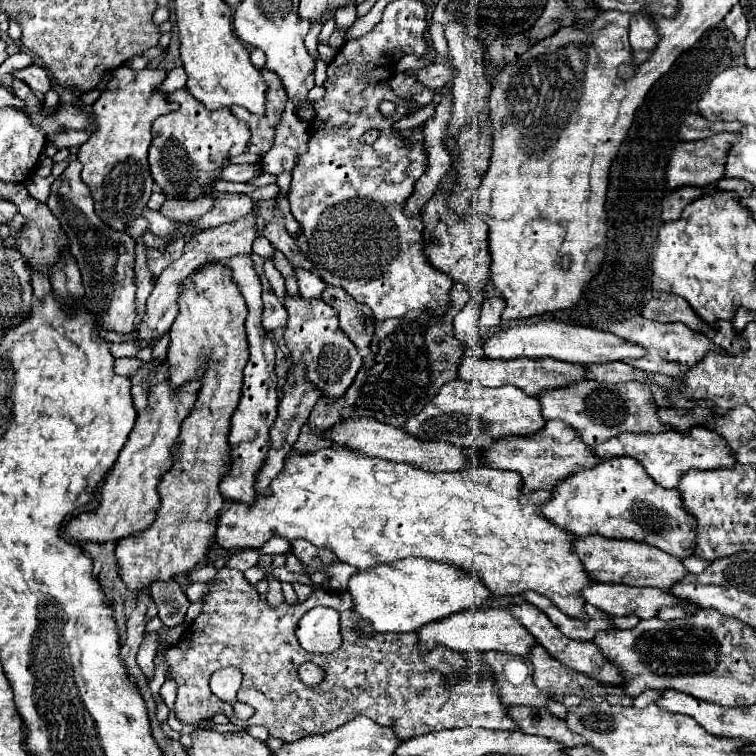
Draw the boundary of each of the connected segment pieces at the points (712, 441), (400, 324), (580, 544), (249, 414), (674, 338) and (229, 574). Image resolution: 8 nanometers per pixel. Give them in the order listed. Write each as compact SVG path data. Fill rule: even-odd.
M691 427L685 433L679 431L663 431L663 433L621 433L621 437L611 437L605 443L597 443L595 455L601 459L609 457L633 457L637 459L649 477L653 477L655 483L667 489L675 489L679 483L679 477L689 469L721 469L721 467L733 467L735 457L725 445L725 441L711 429L705 427Z
M455 281L453 287L451 287L451 293L449 293L451 305L447 307L445 313L439 315L439 313L433 313L431 309L413 309L413 311L407 311L399 319L385 319L383 323L377 323L375 325L375 335L373 335L373 341L371 341L371 347L369 347L369 355L363 359L363 365L361 365L355 381L347 389L347 393L343 397L335 399L335 401L324 395L319 398L307 422L303 425L299 433L299 439L293 445L291 453L313 453L313 451L319 451L323 447L331 447L331 441L321 441L320 434L335 423L339 423L339 419L373 417L381 423L401 427L413 413L419 413L435 397L435 393L441 389L441 385L457 379L457 361L463 355L463 345L453 335L453 319L463 309L467 299L469 299L467 289L461 283Z
M587 535L587 537L577 537L573 541L573 551L579 555L589 579L595 583L625 583L637 587L667 589L687 575L685 567L681 565L681 559L667 555L651 545L643 545L639 541Z
M235 255L223 263L225 267L231 269L231 277L237 283L241 295L245 297L245 303L249 307L249 317L245 321L247 327L247 341L249 341L249 361L243 371L243 395L241 401L233 413L231 419L231 473L223 477L221 481L221 495L227 501L243 501L251 503L255 499L255 477L267 457L267 451L271 449L271 439L269 439L269 429L277 419L277 405L279 405L279 395L277 395L277 373L275 373L275 349L273 343L267 335L267 331L261 325L261 315L263 315L263 301L261 301L261 281L259 275L253 269L253 261L249 255Z
M629 317L625 321L615 321L615 323L601 323L595 325L601 327L605 331L611 331L613 335L619 335L623 339L627 339L629 343L641 345L647 355L641 359L633 359L627 361L631 367L641 369L645 373L663 373L669 377L679 377L683 375L695 361L703 359L703 353L707 353L707 349L717 349L717 345L713 345L711 339L707 339L703 333L697 333L693 329L689 329L683 323L659 323L659 321L651 321L645 317Z
M219 569L217 577L211 581L213 589L205 597L207 609L189 625L189 631L181 637L177 645L171 645L163 657L169 665L167 679L173 679L177 683L177 699L175 699L175 717L183 723L195 725L201 719L209 719L217 713L223 713L229 721L235 721L233 705L227 701L217 699L209 689L209 677L221 669L221 667L237 667L243 673L243 683L239 687L237 699L241 703L247 703L255 709L255 715L247 721L237 721L237 725L263 725L269 729L271 737L283 739L283 741L297 741L299 737L311 735L311 733L323 733L337 729L339 725L355 719L357 715L367 715L379 725L391 727L399 739L409 739L413 735L423 735L429 731L441 731L441 729L457 729L457 727L483 727L483 729L499 729L499 731L513 731L515 723L507 719L505 705L499 701L499 689L493 679L491 667L483 665L479 657L463 655L463 671L461 671L461 653L449 651L449 649L435 649L435 653L429 653L427 657L419 657L415 649L411 649L411 641L415 641L415 633L375 633L371 625L357 621L357 617L351 617L351 597L347 597L347 591L321 591L315 589L311 597L303 603L291 605L287 601L279 605L269 605L267 601L259 599L259 593L255 585L251 585L245 575L237 569ZM317 605L327 605L339 611L341 615L341 635L343 643L333 653L323 655L311 655L307 653L297 637L295 627L305 611ZM303 663L315 663L325 671L325 677L319 685L309 687L299 679L299 667Z

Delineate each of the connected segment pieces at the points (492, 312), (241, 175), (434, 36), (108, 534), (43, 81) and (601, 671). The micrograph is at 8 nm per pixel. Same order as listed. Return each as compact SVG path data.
M489 297L483 301L483 311L481 311L481 319L479 319L479 327L481 331L485 331L487 327L501 326L501 313L505 309L505 301L501 297Z
M259 163L229 165L229 169L223 169L221 179L225 179L225 181L237 181L237 183L247 183L253 177L257 177L259 173L261 173L261 165Z
M433 22L429 28L432 47L438 57L446 58L448 55L444 53L444 26L440 23Z
M169 381L151 387L149 405L143 411L139 411L137 423L125 447L121 449L119 459L105 477L105 485L99 491L101 493L99 507L93 513L79 513L77 517L73 517L65 527L67 537L87 543L107 543L143 533L151 527L161 503L157 485L173 465L171 449L179 435L181 421L187 417L191 405L195 403L197 389L199 381L191 381L179 387L177 391L169 389Z
M31 65L27 69L21 69L17 73L13 73L17 79L25 81L33 91L37 93L47 93L47 91L53 91L53 85L51 85L51 79L47 77L47 71L43 71L43 67L39 65Z
M517 603L517 605L507 605L505 607L533 637L539 645L543 645L547 649L547 653L551 657L555 657L559 663L563 663L567 669L573 669L577 673L583 673L591 679L597 681L619 681L619 671L615 671L613 665L607 665L607 661L603 661L603 655L599 653L599 649L595 649L595 643L591 641L575 641L565 637L549 619L547 615L543 615L537 607L533 607L531 603Z

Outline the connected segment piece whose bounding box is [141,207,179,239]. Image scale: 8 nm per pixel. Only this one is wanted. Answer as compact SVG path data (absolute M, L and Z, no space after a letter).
M143 207L143 213L141 213L147 221L149 221L149 229L155 233L155 235L161 235L161 237L175 237L179 233L179 223L163 217L159 211L151 211L149 207Z

